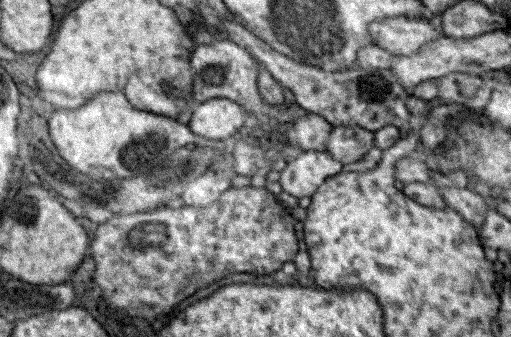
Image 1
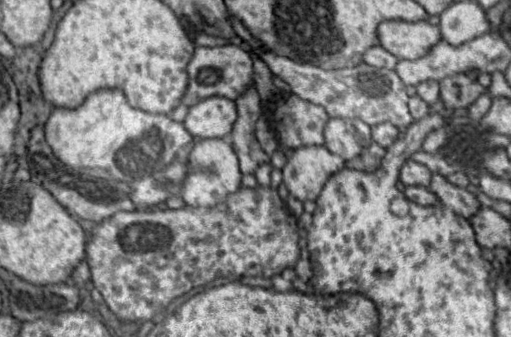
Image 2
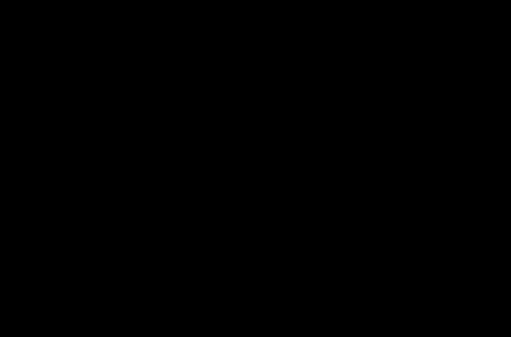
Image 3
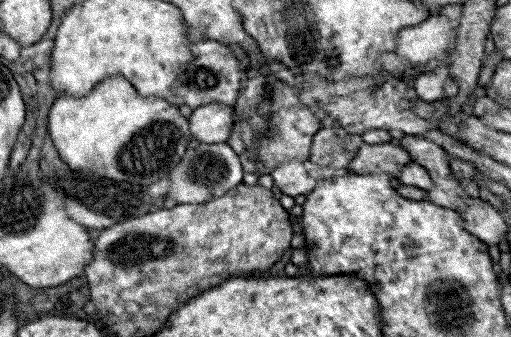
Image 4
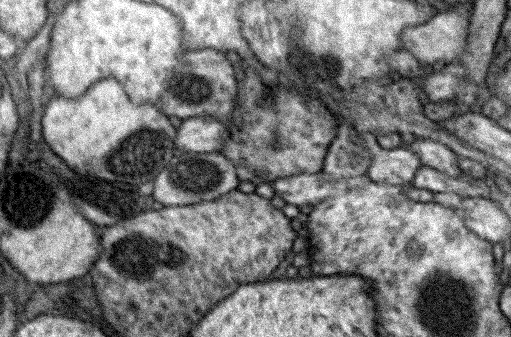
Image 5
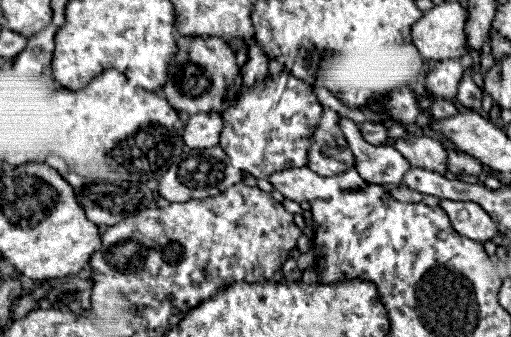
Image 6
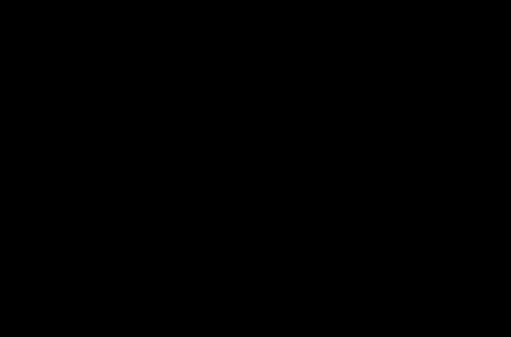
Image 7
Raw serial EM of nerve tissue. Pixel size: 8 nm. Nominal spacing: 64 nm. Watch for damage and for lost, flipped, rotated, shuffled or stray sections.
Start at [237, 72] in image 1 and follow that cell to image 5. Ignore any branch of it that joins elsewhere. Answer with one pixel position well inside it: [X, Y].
[205, 85]

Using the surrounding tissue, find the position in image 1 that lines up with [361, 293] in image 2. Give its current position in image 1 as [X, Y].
[363, 286]

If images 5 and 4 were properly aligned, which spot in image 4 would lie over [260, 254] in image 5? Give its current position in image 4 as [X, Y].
[258, 248]

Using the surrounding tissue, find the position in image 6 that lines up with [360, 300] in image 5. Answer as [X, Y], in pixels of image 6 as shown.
[366, 308]

